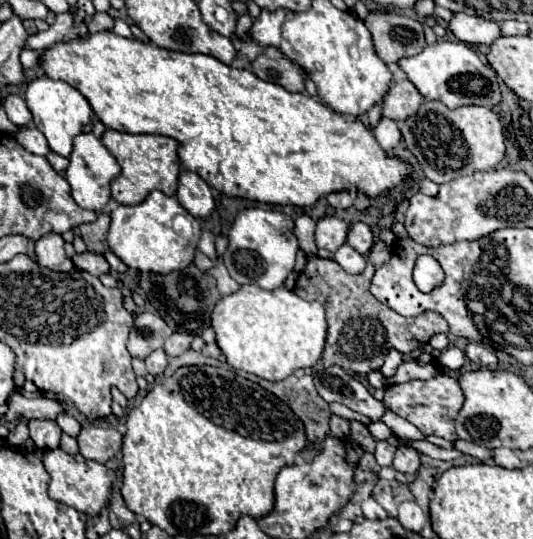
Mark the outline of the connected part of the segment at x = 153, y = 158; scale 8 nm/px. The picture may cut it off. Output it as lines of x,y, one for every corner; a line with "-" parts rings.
106,130
100,140
122,168
120,176
116,176
110,184
112,198
118,204
140,204
152,190
160,190
166,196
176,194
180,172
176,140
158,134
126,134
118,130

